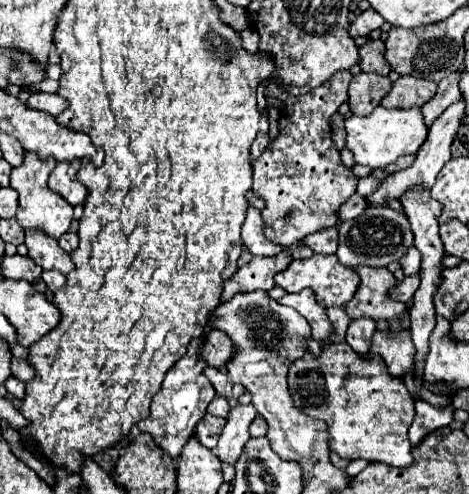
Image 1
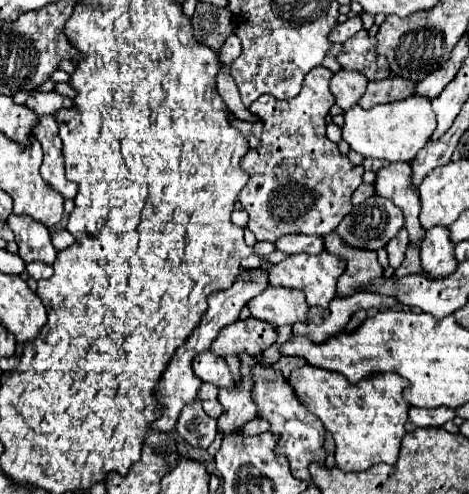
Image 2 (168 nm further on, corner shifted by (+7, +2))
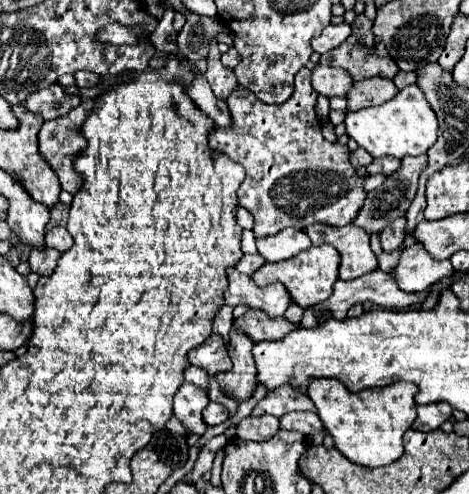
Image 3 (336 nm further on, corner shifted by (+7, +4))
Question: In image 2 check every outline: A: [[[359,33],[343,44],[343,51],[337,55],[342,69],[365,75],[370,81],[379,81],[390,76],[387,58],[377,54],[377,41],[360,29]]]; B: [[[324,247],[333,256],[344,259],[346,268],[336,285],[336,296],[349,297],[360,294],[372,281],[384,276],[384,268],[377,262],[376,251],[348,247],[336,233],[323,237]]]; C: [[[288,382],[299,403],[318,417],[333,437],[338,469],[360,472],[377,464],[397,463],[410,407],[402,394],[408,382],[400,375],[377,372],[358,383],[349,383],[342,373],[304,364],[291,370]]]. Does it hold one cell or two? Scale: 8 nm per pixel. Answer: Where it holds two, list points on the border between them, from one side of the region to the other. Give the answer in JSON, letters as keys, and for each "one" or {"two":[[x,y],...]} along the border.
{"A":"one","B":"one","C":"one"}

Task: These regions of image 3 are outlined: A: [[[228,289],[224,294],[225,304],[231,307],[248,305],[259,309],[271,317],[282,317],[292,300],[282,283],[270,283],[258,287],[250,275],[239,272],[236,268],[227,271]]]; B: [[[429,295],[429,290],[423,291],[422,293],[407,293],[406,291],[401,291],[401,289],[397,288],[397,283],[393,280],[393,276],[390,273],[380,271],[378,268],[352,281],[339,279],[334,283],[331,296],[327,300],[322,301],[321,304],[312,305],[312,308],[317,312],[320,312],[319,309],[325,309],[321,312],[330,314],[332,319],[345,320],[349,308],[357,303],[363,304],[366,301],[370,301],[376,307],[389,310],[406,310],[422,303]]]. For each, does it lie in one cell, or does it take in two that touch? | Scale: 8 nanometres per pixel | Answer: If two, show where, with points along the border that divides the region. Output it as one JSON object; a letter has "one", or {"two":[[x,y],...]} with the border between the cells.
{"A":"one","B":"one"}

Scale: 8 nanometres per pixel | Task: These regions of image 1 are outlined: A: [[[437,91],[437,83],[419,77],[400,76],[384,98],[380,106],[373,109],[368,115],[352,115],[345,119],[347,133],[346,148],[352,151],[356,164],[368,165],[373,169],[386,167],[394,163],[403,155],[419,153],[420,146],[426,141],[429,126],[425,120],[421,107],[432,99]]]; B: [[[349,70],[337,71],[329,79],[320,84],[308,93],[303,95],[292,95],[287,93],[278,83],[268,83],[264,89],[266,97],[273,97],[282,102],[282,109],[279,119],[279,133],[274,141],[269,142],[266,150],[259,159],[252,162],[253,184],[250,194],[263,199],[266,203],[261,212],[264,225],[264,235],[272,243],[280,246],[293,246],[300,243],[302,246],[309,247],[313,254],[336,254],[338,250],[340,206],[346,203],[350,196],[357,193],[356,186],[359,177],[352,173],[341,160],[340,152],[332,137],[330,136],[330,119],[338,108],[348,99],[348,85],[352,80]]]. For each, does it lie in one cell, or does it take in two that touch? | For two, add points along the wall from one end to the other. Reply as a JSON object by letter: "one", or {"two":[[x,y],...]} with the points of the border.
{"A":{"two":[[380,106],[405,108],[418,106],[420,108]]},"B":{"two":[[336,226],[322,228],[310,233],[300,242]]}}

